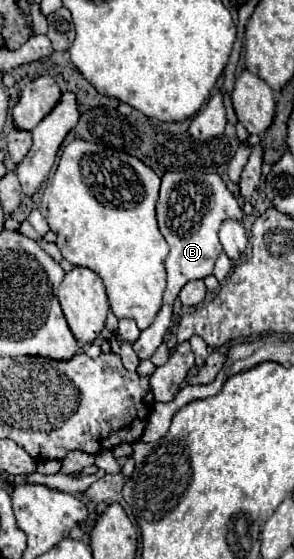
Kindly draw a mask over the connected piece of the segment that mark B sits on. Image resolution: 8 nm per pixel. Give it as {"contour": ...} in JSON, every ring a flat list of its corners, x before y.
{"contour":[[166,172,162,176,160,200,156,204,156,216,162,236,170,246,170,254,166,258,166,290,164,290,164,306,156,314,154,322,140,334,134,342,134,350,140,360,146,360,154,354,154,350,162,344,162,338,172,320,174,300,178,298,182,286,192,280,206,278,212,274,214,262,222,252,218,242,220,222,226,218,242,220,242,210,234,198,234,194,226,188,218,174,202,174,202,172]]}

